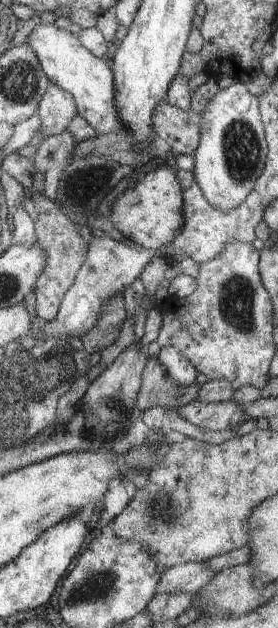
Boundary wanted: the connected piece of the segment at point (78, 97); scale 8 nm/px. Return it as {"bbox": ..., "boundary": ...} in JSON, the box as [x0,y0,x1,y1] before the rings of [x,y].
{"bbox":[25,23,124,133],"boundary":[[[56,23],[35,26],[25,44],[36,52],[50,82],[74,96],[79,116],[85,118],[97,133],[116,133],[124,129],[117,110],[114,71],[107,58],[91,54],[78,37]]]}

